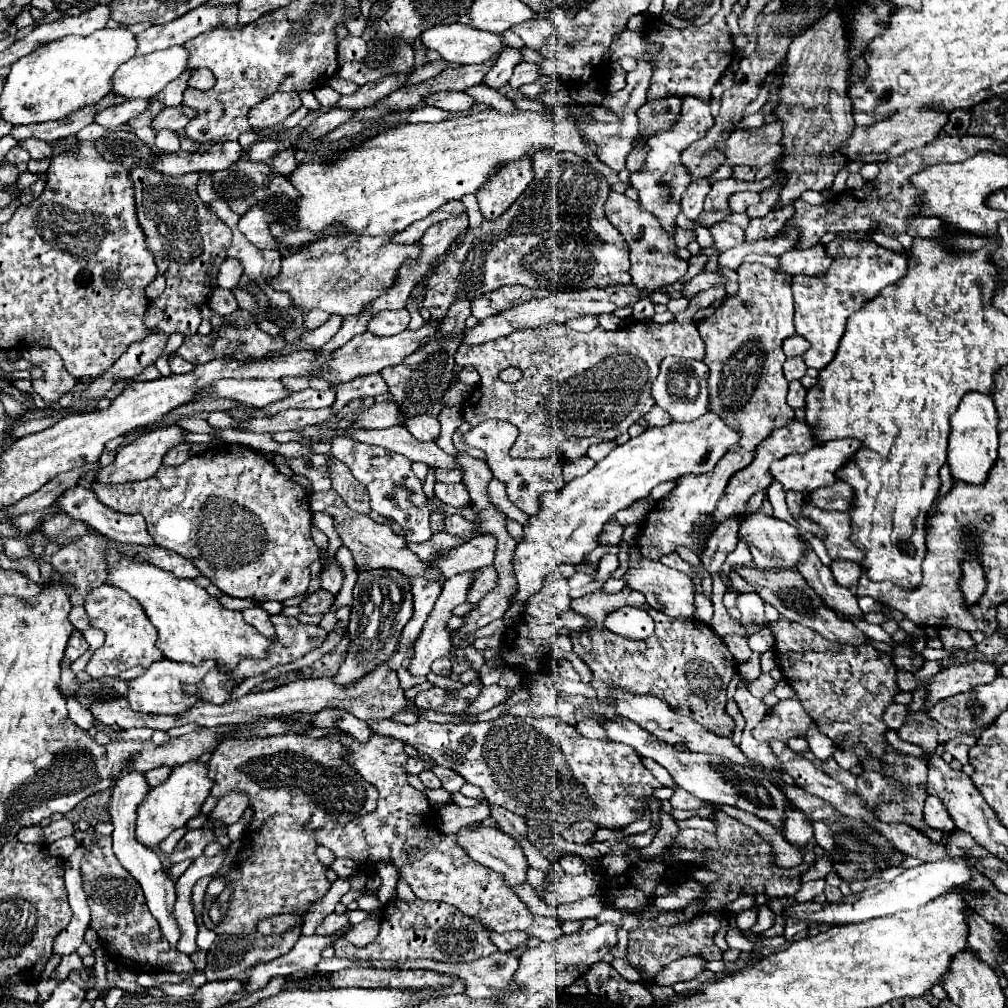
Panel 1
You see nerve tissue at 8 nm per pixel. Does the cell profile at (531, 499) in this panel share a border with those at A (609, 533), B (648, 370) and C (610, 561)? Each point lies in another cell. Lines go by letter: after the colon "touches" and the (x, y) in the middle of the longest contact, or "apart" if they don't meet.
A: apart
B: touches (515, 440)
C: apart

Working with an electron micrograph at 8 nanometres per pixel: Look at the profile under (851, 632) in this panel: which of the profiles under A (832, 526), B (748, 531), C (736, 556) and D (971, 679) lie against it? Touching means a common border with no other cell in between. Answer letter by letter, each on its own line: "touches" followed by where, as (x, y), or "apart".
A: apart
B: touches (773, 569)
C: touches (743, 564)
D: apart

